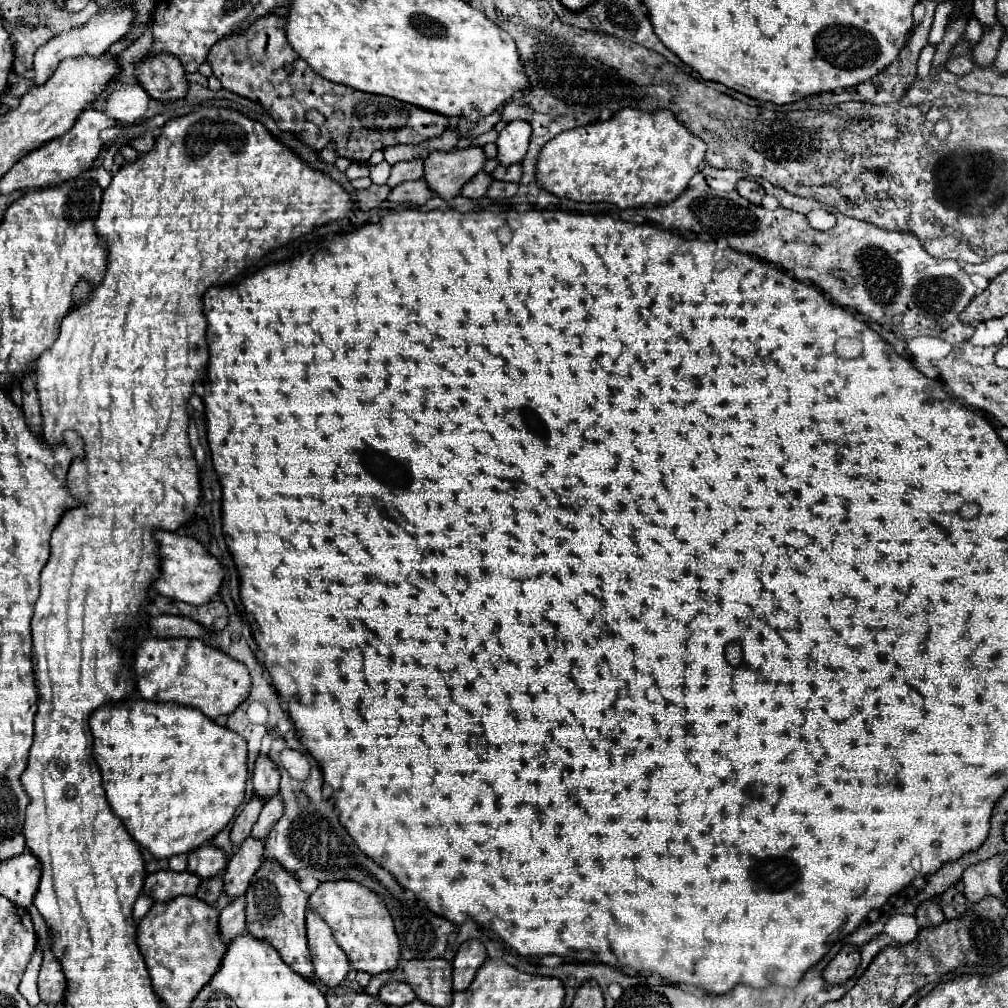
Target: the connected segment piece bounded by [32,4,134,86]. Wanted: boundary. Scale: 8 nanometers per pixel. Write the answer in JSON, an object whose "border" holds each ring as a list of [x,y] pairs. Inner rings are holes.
{"border":[[[124,4],[122,10],[108,10],[108,12],[102,10],[102,14],[98,14],[98,18],[94,18],[94,22],[88,22],[82,30],[70,30],[66,34],[60,34],[58,38],[52,38],[44,46],[40,46],[40,50],[36,50],[36,54],[34,54],[32,86],[46,84],[46,80],[54,74],[58,64],[66,58],[80,58],[80,56],[96,58],[96,56],[100,56],[102,52],[108,50],[108,46],[112,46],[116,40],[120,40],[122,36],[128,34],[132,20],[134,20],[134,14],[132,14],[130,6]]]}

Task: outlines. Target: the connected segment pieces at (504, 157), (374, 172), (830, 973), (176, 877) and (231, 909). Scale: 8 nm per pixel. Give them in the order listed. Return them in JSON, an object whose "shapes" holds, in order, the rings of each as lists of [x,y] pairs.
{"shapes":[[[[512,120],[500,132],[496,146],[498,146],[498,160],[504,166],[520,162],[528,150],[528,142],[532,136],[532,126],[524,120]]],[[[380,162],[380,164],[366,164],[370,170],[370,178],[374,184],[386,184],[392,166],[388,162]]],[[[846,944],[842,946],[842,950],[828,962],[828,966],[824,968],[822,976],[828,984],[844,984],[858,968],[860,964],[860,948]]],[[[160,870],[146,876],[142,894],[150,896],[154,902],[168,902],[182,894],[196,894],[200,878],[196,874],[174,872],[174,870]]],[[[244,896],[230,902],[220,912],[220,938],[222,942],[230,942],[234,936],[246,930],[246,916],[244,916]]]]}

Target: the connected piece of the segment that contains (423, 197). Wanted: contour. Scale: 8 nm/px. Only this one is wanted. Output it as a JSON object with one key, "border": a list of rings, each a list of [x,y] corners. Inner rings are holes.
{"border":[[[410,180],[410,182],[402,182],[396,188],[392,188],[388,200],[392,202],[410,202],[414,206],[426,204],[430,198],[434,196],[434,192],[426,186],[426,180]]]}

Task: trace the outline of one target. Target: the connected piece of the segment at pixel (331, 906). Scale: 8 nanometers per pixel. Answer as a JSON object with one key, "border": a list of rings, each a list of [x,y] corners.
{"border":[[[352,880],[322,882],[310,894],[308,904],[330,926],[338,946],[346,952],[350,964],[356,970],[380,974],[380,972],[396,968],[400,958],[400,944],[396,938],[394,922],[382,898],[376,896],[370,888],[356,884]]]}

